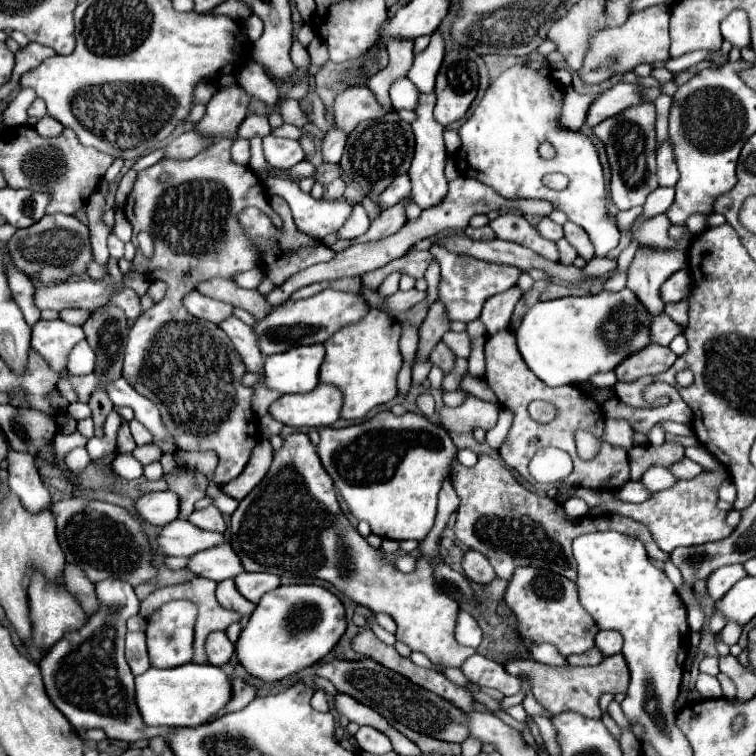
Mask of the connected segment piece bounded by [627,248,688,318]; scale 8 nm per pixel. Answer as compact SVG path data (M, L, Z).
M639 248L627 272L627 288L637 294L639 302L649 310L649 316L655 318L665 308L657 294L661 285L673 273L687 267L688 256L684 252Z

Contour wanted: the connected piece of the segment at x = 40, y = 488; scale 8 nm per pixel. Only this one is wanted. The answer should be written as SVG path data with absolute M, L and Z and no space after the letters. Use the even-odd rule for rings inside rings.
M9 448L7 462L9 462L9 468L7 468L9 488L21 498L23 506L31 512L49 508L51 496L39 478L39 472L35 466L35 456Z

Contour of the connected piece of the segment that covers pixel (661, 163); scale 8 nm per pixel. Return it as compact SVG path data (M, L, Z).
M665 142L657 150L657 182L659 186L675 186L677 178L679 178L679 172L675 166L675 158L669 142Z

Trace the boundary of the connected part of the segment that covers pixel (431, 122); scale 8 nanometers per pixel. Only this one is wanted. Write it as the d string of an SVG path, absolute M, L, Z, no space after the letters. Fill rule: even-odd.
M421 94L419 106L415 110L417 120L411 124L415 134L415 156L409 168L409 180L413 186L413 202L417 202L421 208L429 208L441 200L441 196L447 194L447 178L443 174L445 162L447 162L447 148L443 142L443 126L433 118L433 106L435 106L435 94Z

